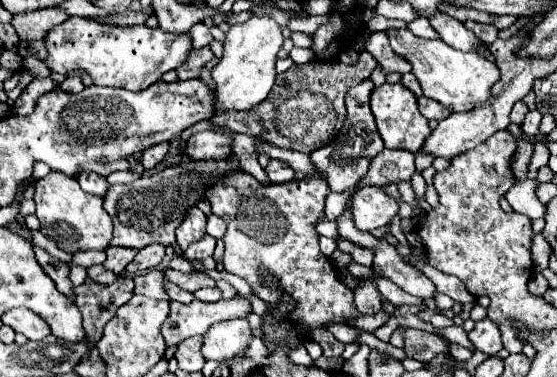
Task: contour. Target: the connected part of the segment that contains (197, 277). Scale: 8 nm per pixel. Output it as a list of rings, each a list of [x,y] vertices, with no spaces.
[[[166,269],[166,275],[168,275],[168,279],[172,283],[180,285],[186,291],[198,291],[202,287],[214,287],[216,285],[212,277],[208,277],[204,273],[196,273],[196,271],[192,271],[192,273],[180,273],[180,271],[174,271],[174,269]]]

